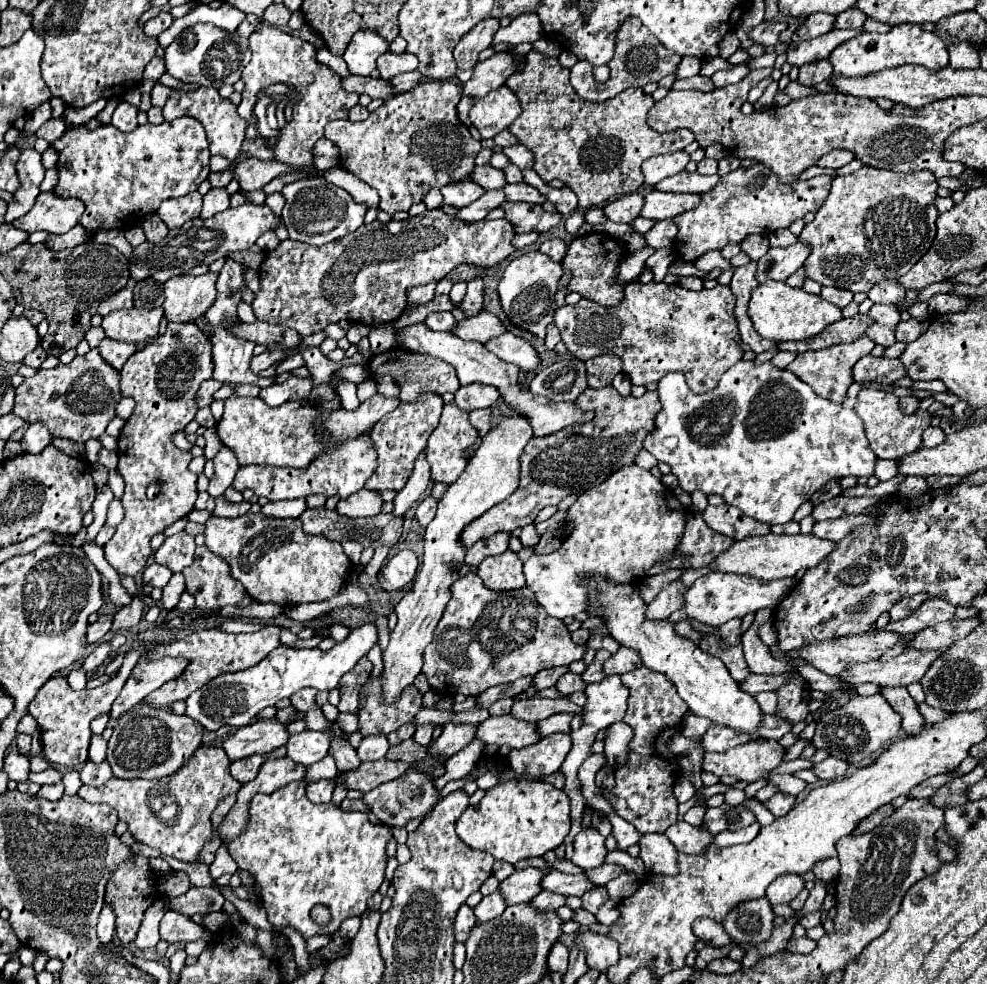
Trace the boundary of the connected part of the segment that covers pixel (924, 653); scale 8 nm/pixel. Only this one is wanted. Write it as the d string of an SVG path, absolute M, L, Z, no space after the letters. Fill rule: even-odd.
M905 649L891 661L861 663L839 677L849 685L871 681L881 687L907 687L909 683L919 681L939 655L943 655L939 649Z

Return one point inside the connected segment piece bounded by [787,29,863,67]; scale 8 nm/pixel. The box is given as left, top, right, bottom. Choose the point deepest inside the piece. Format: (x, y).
(819, 48)

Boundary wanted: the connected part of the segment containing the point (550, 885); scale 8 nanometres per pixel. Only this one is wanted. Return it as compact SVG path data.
M551 871L541 879L541 887L553 893L561 893L561 895L577 895L581 897L587 889L591 889L591 883L587 883L587 877L581 875L567 875L561 871Z

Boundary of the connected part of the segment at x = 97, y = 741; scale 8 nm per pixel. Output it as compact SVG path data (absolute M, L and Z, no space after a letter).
M93 735L89 745L89 759L101 763L105 759L105 751L107 751L107 741L103 739L103 735Z

